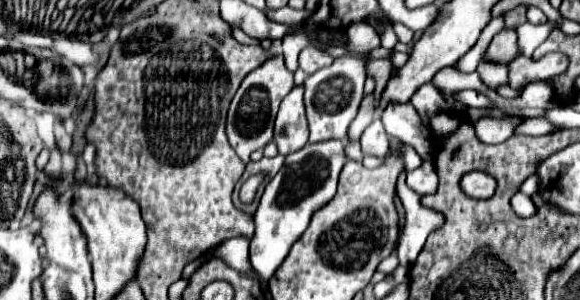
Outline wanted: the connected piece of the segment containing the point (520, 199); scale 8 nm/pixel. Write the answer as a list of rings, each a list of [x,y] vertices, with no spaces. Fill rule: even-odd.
[[[520,192],[516,193],[511,200],[513,210],[522,218],[528,218],[536,214],[538,208],[534,205],[532,198]]]

